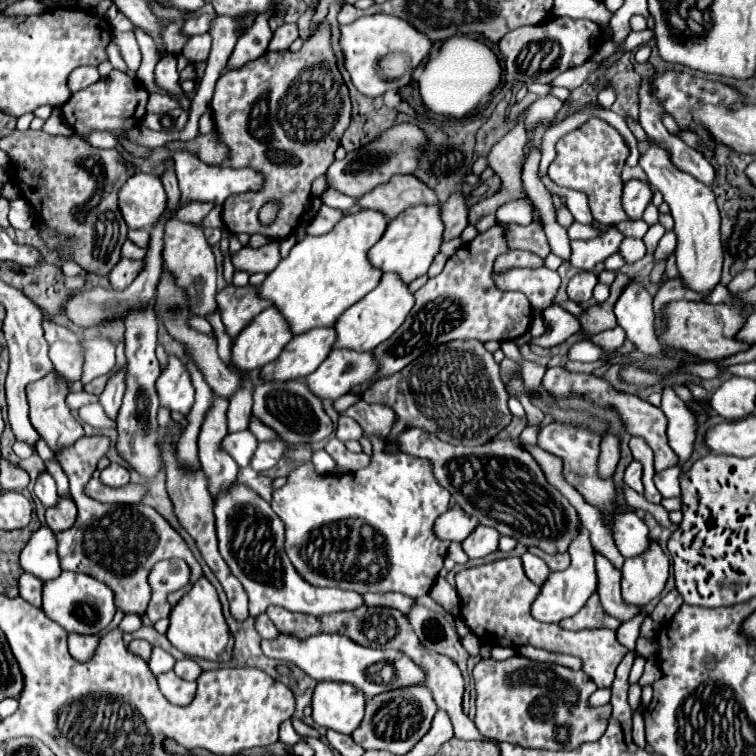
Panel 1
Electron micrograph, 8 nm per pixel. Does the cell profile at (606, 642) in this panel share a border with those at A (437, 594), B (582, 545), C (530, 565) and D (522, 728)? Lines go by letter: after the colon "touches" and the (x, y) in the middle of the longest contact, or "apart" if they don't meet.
A: touches (458, 596)
B: touches (534, 616)
C: touches (526, 575)
D: touches (589, 677)

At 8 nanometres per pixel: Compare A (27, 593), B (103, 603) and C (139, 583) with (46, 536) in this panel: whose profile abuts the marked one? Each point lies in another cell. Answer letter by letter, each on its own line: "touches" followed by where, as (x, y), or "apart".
A: touches (33, 575)
B: touches (53, 578)
C: touches (57, 552)

